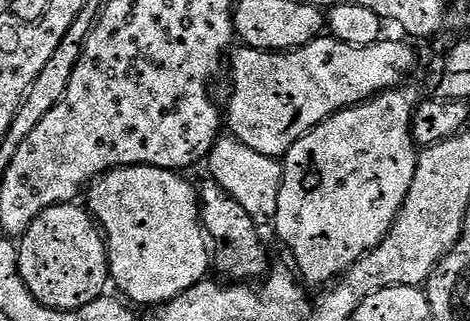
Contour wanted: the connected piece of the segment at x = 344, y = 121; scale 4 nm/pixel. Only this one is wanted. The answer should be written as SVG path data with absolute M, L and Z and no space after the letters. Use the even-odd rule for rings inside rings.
M393 89L385 91L375 99L366 103L357 104L355 107L346 107L342 111L336 112L324 123L319 123L313 131L309 131L292 146L290 160L296 167L300 167L300 204L296 207L296 228L292 231L292 251L296 254L296 263L300 266L299 274L305 280L309 279L312 283L324 283L327 279L332 279L335 275L343 276L352 271L354 267L366 255L370 255L385 236L392 231L393 224L400 216L400 210L404 208L404 203L408 200L408 194L414 181L416 172L416 161L418 158L418 147L414 142L414 116L418 110L416 95L408 89Z

